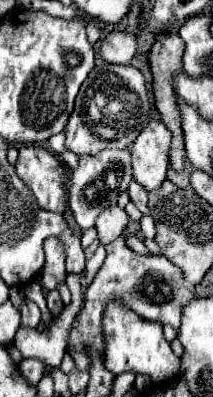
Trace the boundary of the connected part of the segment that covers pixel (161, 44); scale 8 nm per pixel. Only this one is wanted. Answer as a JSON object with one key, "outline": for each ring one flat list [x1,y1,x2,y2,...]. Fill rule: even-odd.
{"outline":[[160,33,156,37,156,41,152,43,150,47,150,53,148,53,148,63,150,63,150,71,152,71,152,91,154,91,154,103,156,103,156,109,160,113,160,121,170,129,172,133,172,141,170,141,170,163,176,171,182,171,184,165,186,165,186,157,184,157,184,133,182,133,182,127,180,127,180,113,176,109,176,93,172,89,172,73,176,69,182,67,182,53,184,53,184,41,180,39,178,33]]}

